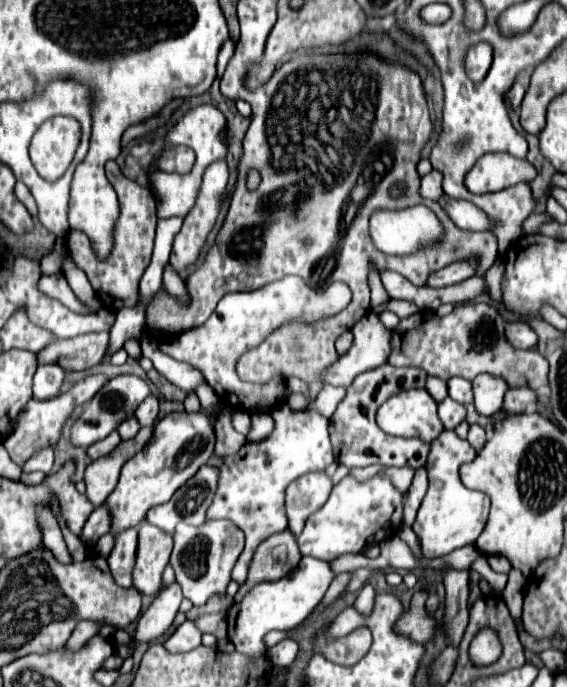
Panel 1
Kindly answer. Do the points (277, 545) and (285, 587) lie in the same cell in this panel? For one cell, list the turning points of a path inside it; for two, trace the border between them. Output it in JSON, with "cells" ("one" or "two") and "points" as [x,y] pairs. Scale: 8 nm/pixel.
{"cells":"two","points":[[233,605],[238,605],[248,593],[248,590],[258,582],[280,580],[280,578],[288,576],[290,572],[296,569],[303,556]]}

